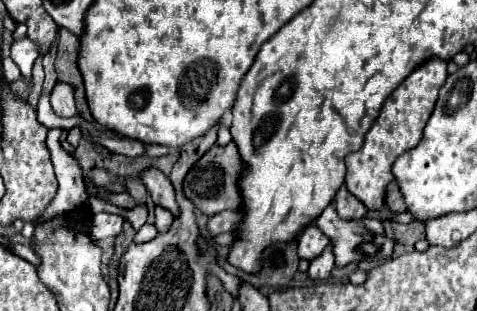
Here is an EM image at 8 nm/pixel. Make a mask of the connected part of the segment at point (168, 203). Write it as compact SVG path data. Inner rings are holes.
M146 168L142 170L142 182L148 188L148 194L152 196L154 204L168 208L172 214L176 214L176 200L174 200L174 188L168 180L168 176L158 168Z

